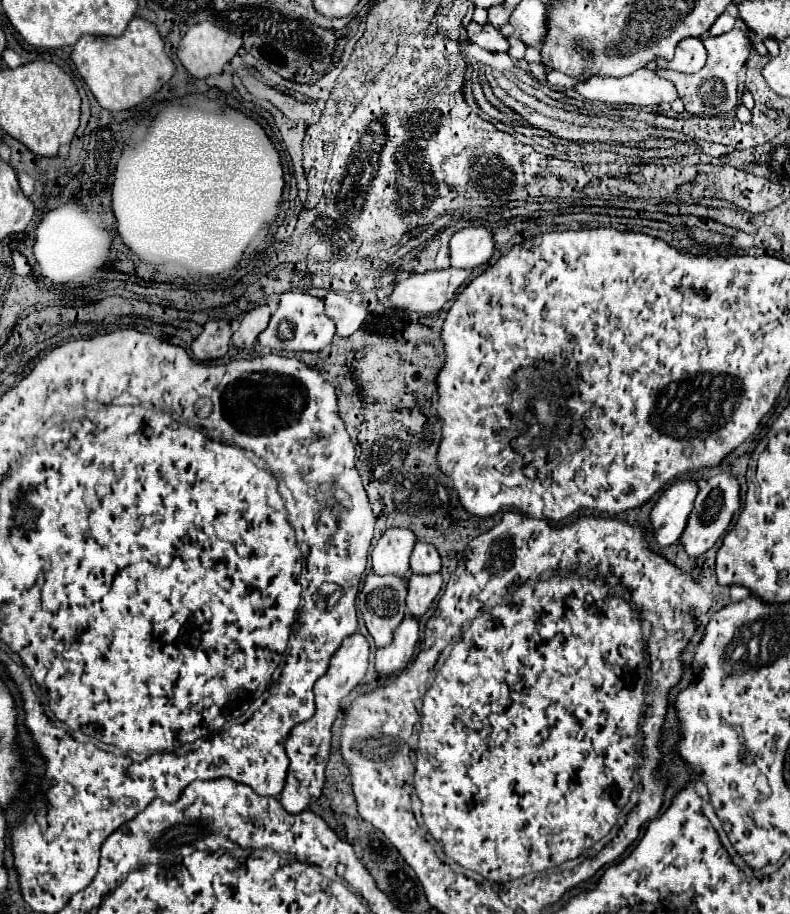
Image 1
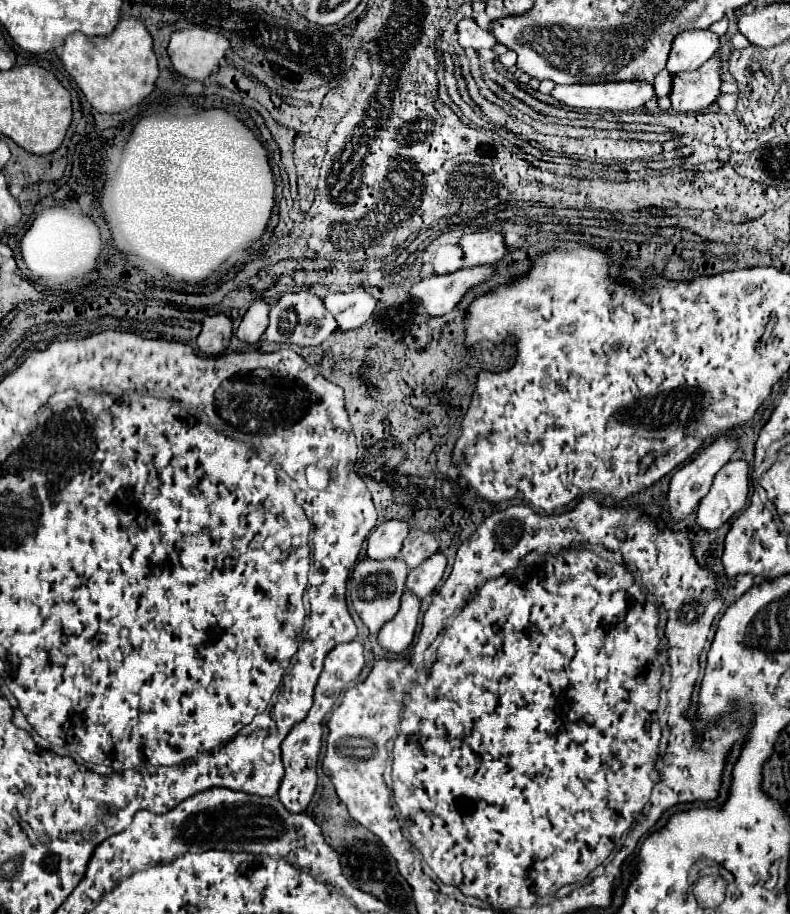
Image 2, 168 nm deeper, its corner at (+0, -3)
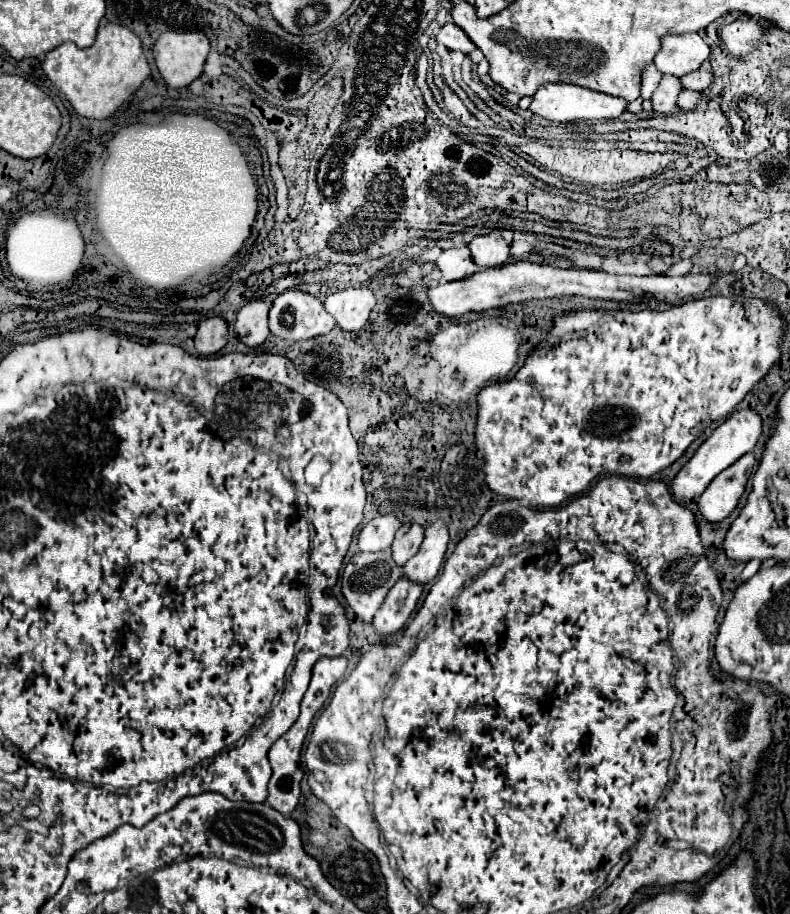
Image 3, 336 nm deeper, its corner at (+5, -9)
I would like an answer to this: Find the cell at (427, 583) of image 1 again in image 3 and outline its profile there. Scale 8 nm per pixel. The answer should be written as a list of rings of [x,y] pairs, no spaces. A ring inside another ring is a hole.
[[[446,521],[430,523],[424,529],[424,541],[420,545],[420,551],[404,565],[404,575],[420,583],[432,581],[442,565],[448,541],[450,541],[450,535],[448,535]]]

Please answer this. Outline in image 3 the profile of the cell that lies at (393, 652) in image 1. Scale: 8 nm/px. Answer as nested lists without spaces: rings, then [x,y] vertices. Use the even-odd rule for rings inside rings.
[[[400,577],[396,585],[388,591],[380,609],[376,611],[376,617],[372,619],[374,629],[382,637],[398,633],[412,615],[420,595],[422,595],[422,583],[410,581],[408,577]]]

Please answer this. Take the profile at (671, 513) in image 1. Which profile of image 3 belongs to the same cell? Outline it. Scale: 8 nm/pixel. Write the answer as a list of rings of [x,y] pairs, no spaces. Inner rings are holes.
[[[736,409],[736,411],[732,411],[732,415],[728,415],[726,421],[712,431],[712,435],[698,447],[694,457],[676,475],[676,479],[672,481],[672,493],[680,501],[692,501],[692,499],[700,497],[704,493],[704,489],[708,487],[708,483],[720,471],[730,467],[744,453],[748,453],[748,451],[752,451],[756,447],[760,435],[762,435],[762,425],[764,425],[764,421],[754,409]]]

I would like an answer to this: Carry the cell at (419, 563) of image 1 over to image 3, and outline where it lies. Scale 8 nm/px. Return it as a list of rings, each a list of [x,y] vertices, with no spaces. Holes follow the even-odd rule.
[[[402,523],[392,543],[392,557],[396,565],[402,567],[410,557],[414,557],[420,549],[422,539],[424,539],[424,529],[418,523]]]

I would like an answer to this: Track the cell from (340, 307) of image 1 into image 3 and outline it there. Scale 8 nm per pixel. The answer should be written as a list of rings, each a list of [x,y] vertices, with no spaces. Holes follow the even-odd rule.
[[[366,287],[344,289],[326,297],[326,311],[344,331],[360,331],[366,325],[374,305],[376,297]]]

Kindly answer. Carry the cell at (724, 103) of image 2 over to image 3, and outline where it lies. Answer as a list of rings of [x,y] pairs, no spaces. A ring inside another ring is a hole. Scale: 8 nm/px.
[[[682,89],[680,95],[678,95],[676,105],[678,105],[680,109],[684,109],[684,111],[690,111],[690,109],[694,109],[694,107],[698,105],[700,99],[702,99],[700,93],[696,93],[696,91],[688,91],[688,89]]]

